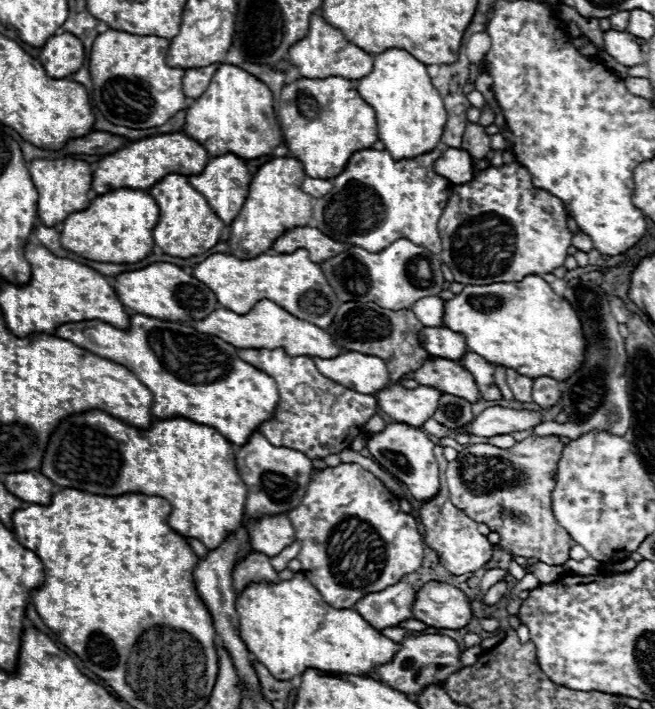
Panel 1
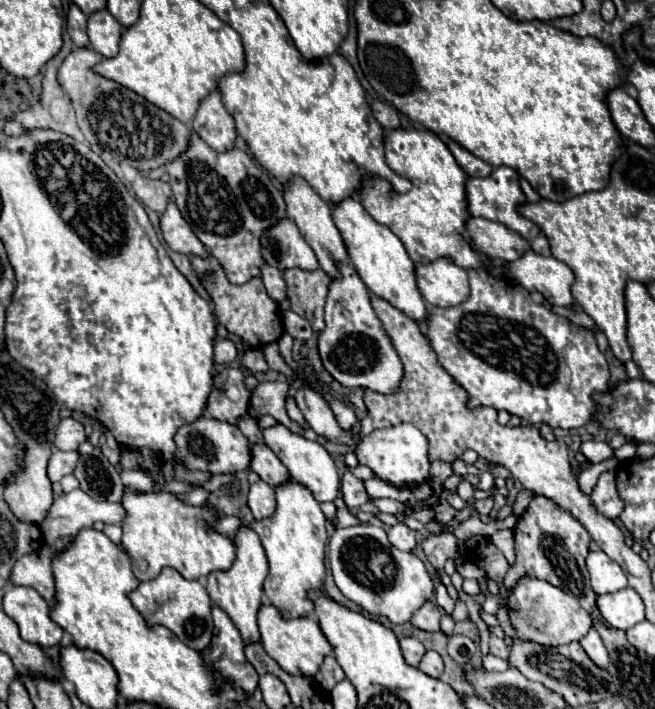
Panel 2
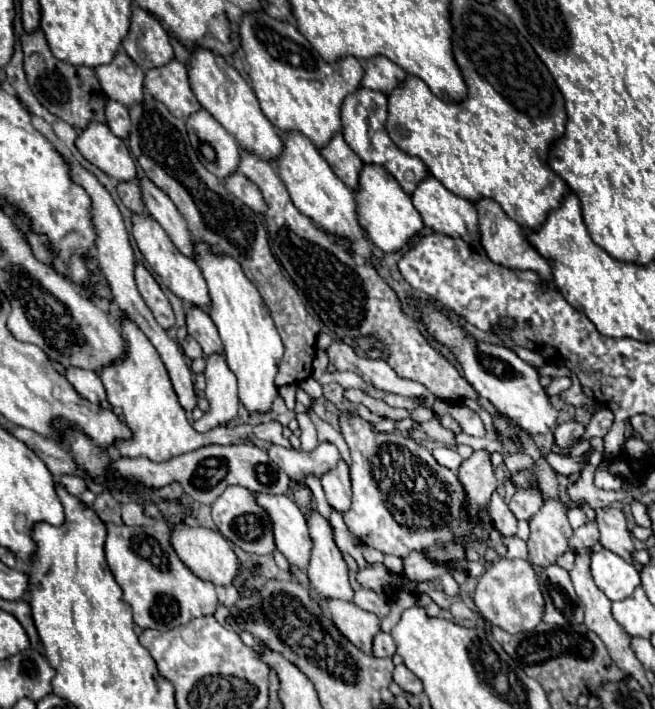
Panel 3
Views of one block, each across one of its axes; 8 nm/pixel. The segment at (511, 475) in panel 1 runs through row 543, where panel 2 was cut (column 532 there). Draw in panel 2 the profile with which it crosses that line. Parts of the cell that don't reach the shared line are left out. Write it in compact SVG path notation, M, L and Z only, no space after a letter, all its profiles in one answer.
M534 496L526 512L518 518L518 524L514 528L514 540L516 540L514 546L516 562L510 566L504 578L507 589L510 589L522 574L532 574L550 582L552 586L568 588L578 598L582 608L588 610L590 616L594 616L596 594L592 592L588 570L586 570L590 536L588 530L570 512L564 512L556 502L548 500L546 496Z

